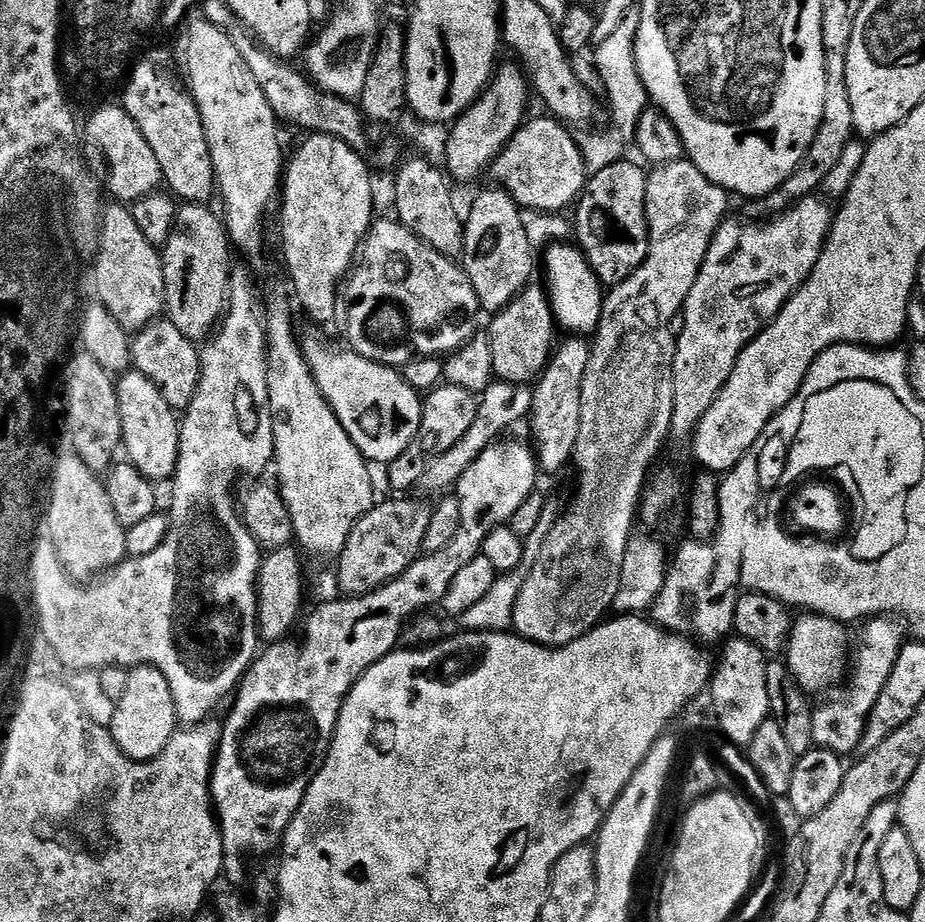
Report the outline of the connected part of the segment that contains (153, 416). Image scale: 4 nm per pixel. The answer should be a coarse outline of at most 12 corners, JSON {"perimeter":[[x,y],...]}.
{"perimeter":[[135,370],[116,380],[127,459],[171,481],[180,457],[173,405]]}

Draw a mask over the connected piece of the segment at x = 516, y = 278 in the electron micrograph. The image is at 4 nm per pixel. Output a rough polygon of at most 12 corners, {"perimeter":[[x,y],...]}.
{"perimeter":[[484,192],[463,217],[462,267],[481,309],[533,283],[521,209]]}

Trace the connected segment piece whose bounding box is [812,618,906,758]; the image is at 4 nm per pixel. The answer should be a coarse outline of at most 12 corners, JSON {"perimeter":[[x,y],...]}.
{"perimeter":[[868,618],[848,689],[812,709],[817,749],[847,757],[898,662],[905,629]]}

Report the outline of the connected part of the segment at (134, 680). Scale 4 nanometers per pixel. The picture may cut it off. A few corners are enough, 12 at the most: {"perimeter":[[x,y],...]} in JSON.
{"perimeter":[[129,667],[110,731],[131,760],[152,760],[178,730],[170,682]]}

